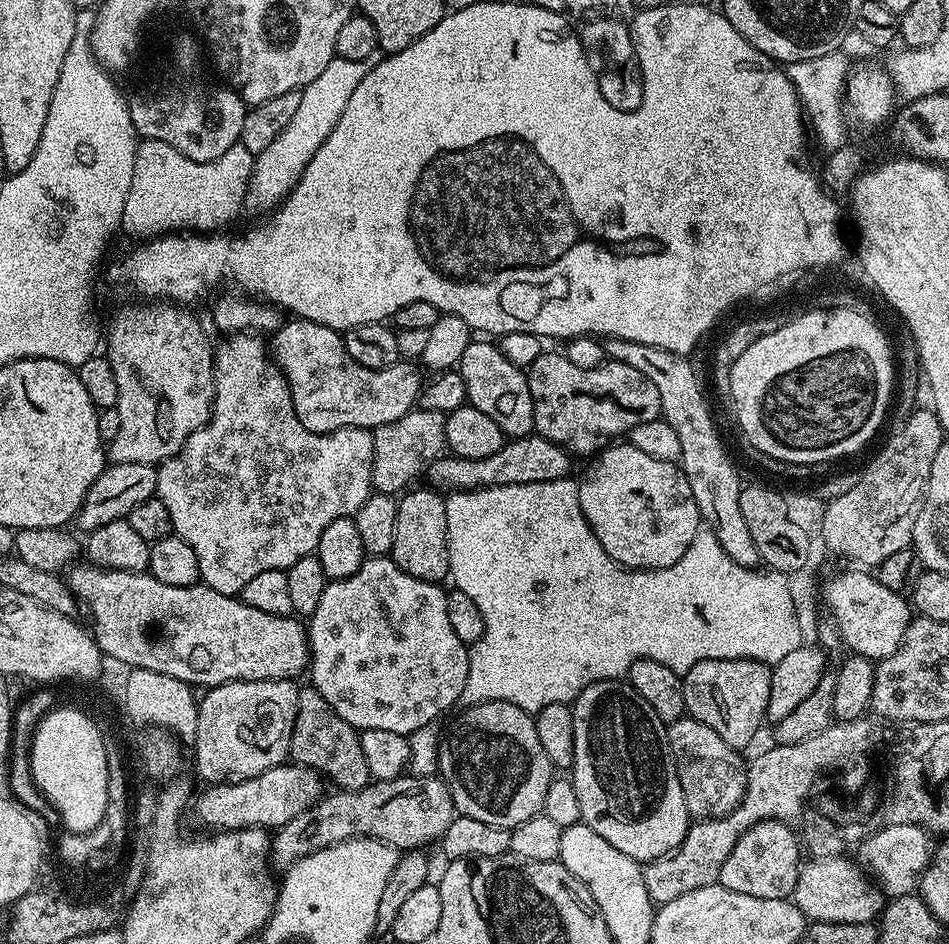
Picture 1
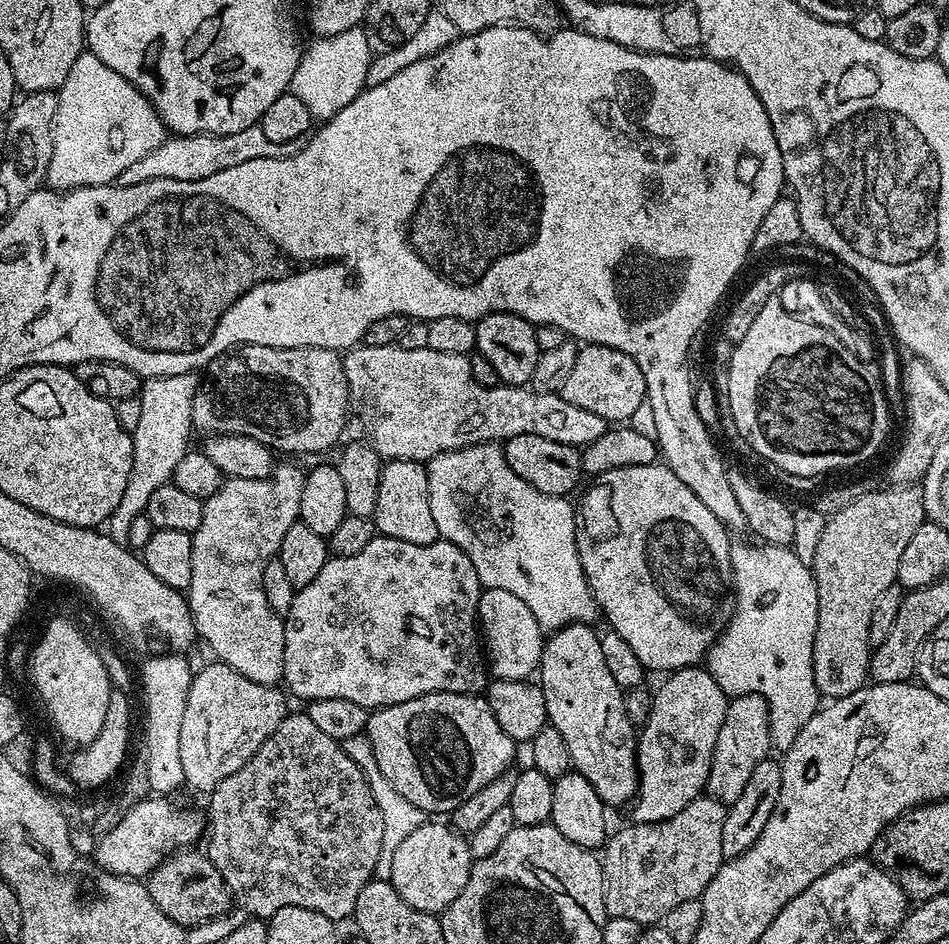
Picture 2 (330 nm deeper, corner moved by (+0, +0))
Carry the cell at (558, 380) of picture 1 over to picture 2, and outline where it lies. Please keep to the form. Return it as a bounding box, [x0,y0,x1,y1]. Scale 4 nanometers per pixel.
[562,344,647,422]

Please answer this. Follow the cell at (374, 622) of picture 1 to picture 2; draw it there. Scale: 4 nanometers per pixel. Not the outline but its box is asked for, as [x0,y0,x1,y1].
[283,534,490,710]

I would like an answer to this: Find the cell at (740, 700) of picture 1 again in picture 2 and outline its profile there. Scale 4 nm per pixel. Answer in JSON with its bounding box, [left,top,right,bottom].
[631,666,729,824]

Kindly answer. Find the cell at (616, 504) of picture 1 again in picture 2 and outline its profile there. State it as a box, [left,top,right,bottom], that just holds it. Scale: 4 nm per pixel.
[576,462,733,674]

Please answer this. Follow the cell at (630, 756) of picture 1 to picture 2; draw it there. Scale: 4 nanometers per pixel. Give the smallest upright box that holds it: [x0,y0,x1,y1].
[538,623,640,806]

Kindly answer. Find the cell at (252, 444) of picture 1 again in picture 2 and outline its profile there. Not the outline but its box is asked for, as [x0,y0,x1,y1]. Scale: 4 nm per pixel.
[186,463,305,686]

